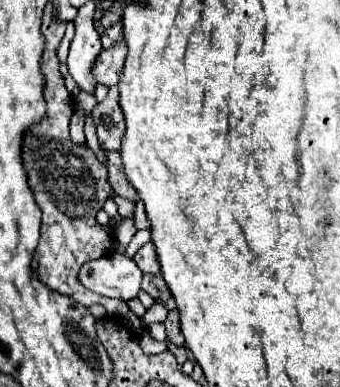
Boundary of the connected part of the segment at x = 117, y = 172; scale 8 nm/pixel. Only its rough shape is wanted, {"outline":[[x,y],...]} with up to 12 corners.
{"outline":[[105,153],[109,159],[109,183],[113,191],[139,201],[137,191],[125,177],[121,155]]}

